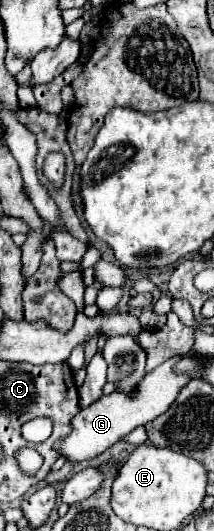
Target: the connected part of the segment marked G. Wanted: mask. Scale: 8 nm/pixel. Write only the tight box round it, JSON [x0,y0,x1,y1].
[56,358,190,462]

